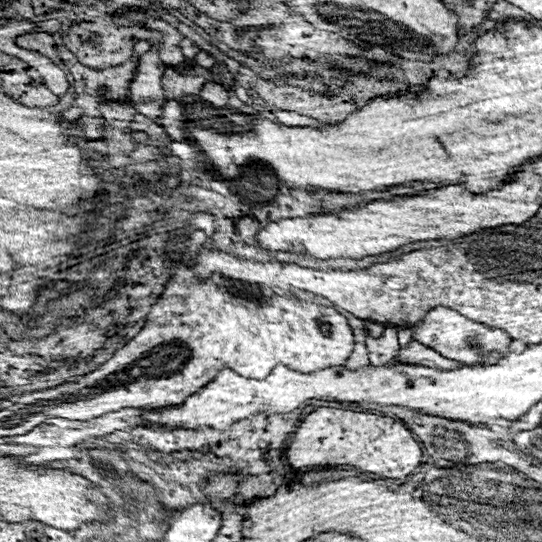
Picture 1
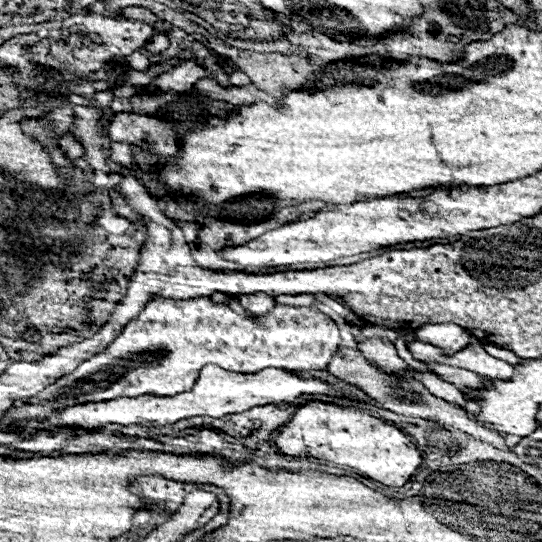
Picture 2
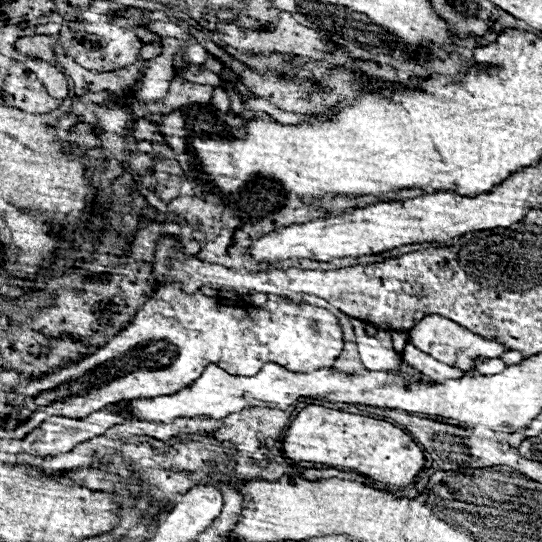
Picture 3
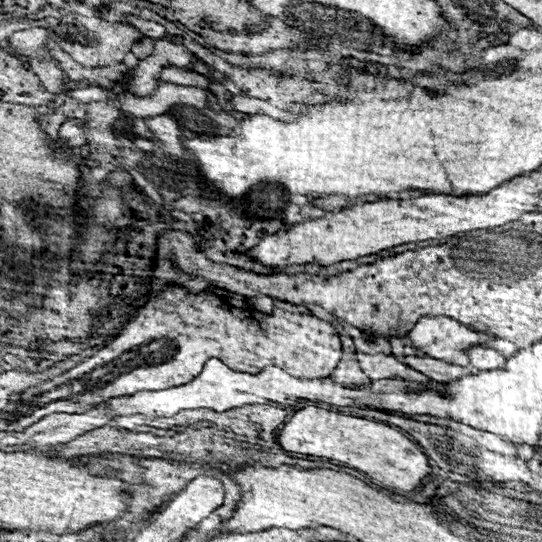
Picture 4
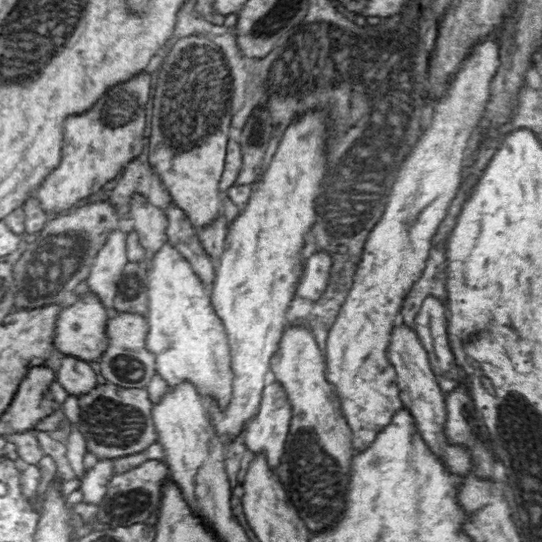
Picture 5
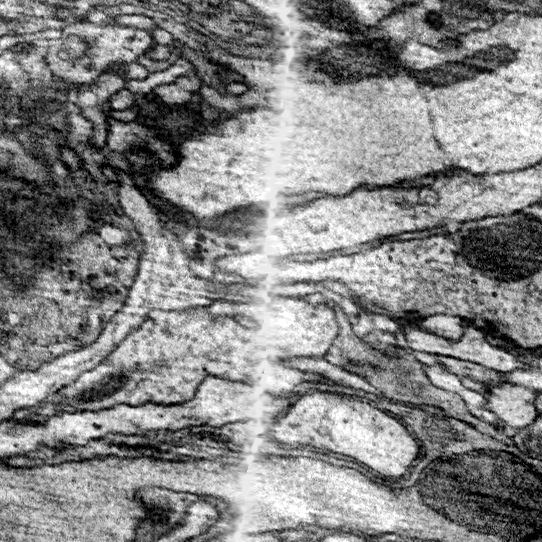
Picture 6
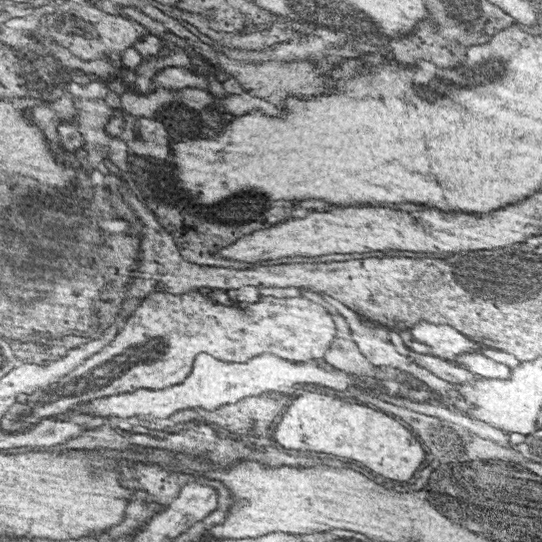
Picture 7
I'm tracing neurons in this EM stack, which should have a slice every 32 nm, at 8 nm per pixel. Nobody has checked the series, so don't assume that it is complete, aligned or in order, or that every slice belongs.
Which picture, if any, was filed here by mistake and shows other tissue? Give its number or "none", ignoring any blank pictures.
5

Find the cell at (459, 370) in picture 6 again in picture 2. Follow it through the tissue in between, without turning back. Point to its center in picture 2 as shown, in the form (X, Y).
(461, 378)

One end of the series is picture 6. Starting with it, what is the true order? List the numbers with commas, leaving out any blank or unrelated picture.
6, 2, 7, 4, 3, 1

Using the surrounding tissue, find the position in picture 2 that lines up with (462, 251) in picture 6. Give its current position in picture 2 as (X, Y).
(462, 261)

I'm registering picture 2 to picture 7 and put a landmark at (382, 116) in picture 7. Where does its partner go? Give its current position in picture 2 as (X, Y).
(383, 114)

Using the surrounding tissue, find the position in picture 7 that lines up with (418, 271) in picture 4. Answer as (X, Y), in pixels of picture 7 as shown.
(417, 278)

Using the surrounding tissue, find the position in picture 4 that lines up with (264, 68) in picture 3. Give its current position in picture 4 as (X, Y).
(255, 72)

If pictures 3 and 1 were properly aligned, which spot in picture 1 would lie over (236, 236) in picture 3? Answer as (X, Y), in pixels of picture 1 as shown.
(238, 225)

